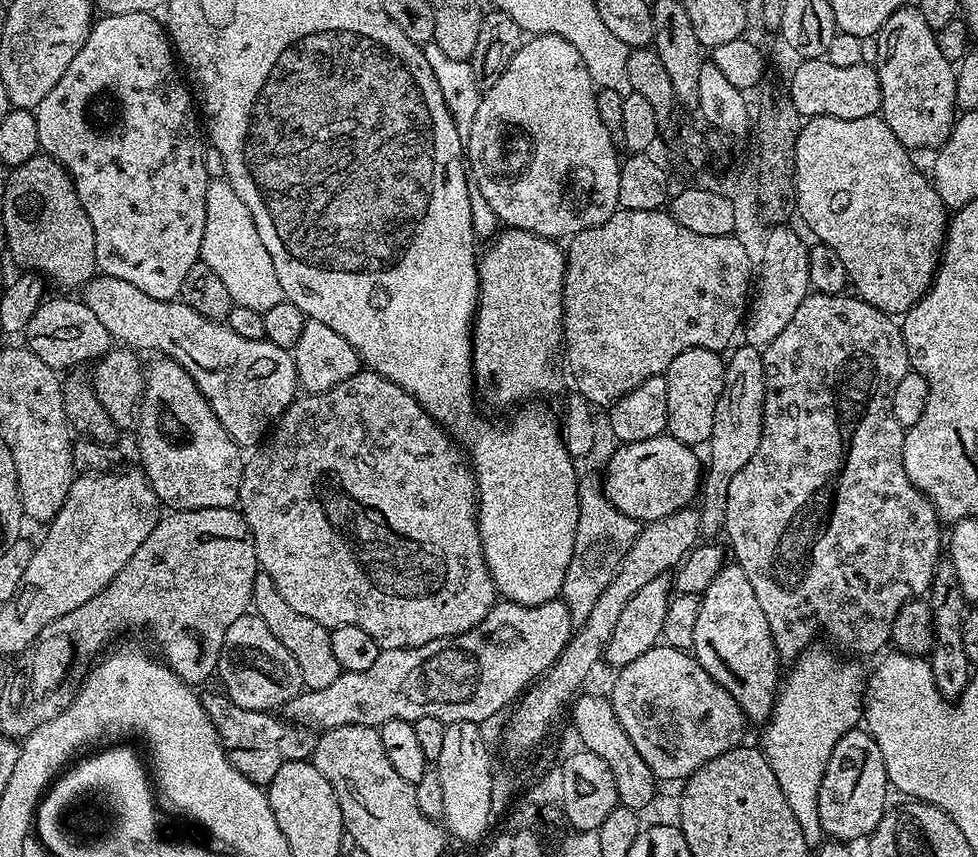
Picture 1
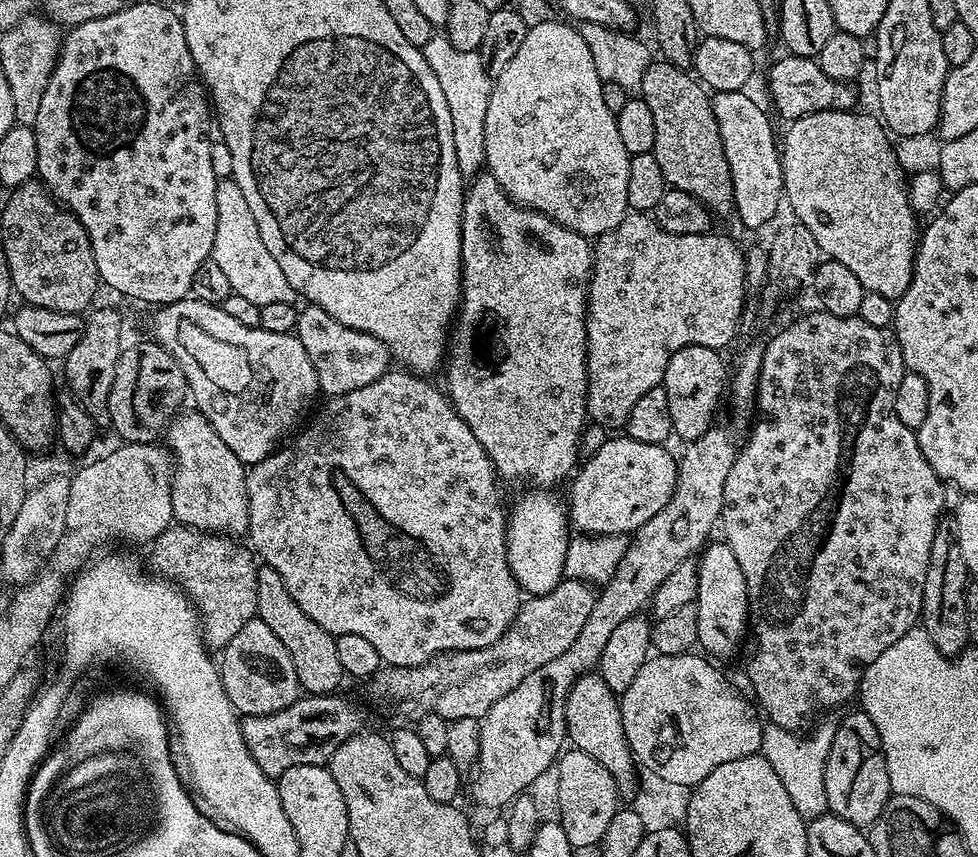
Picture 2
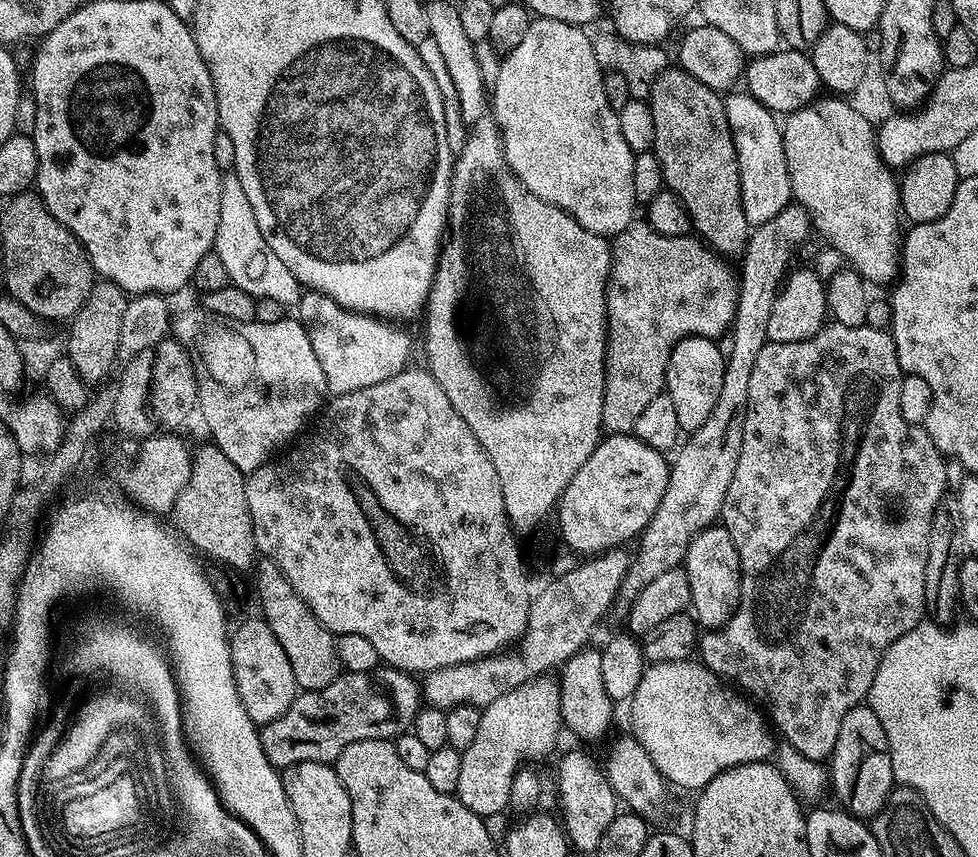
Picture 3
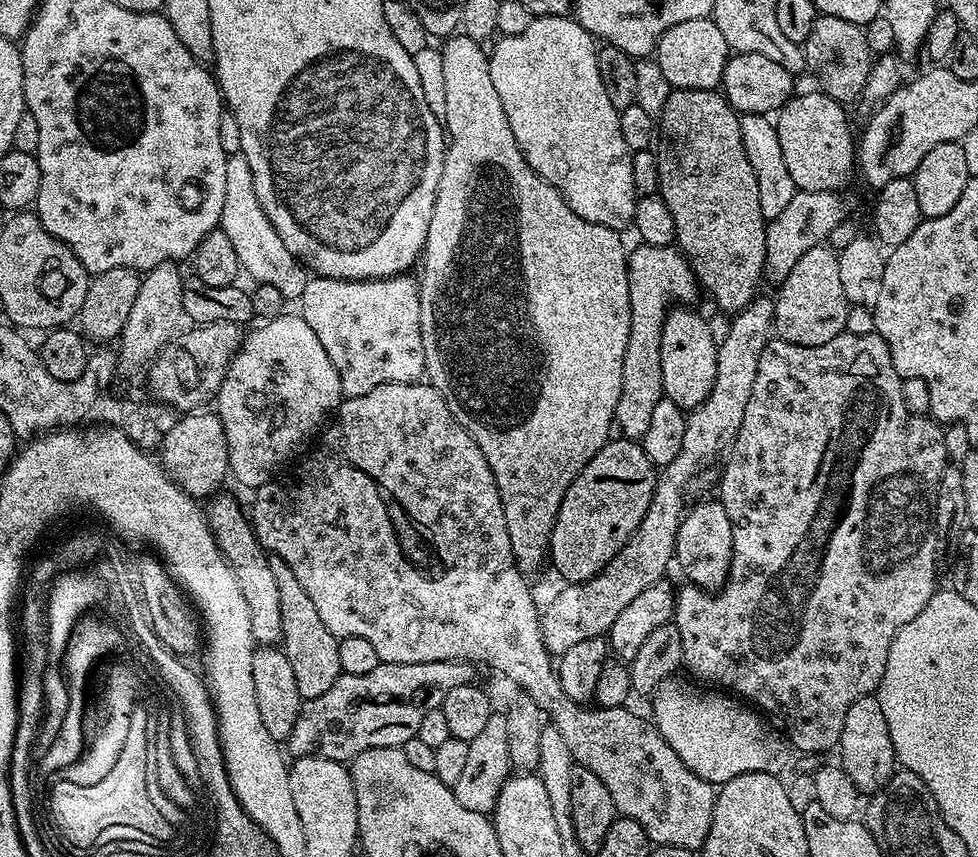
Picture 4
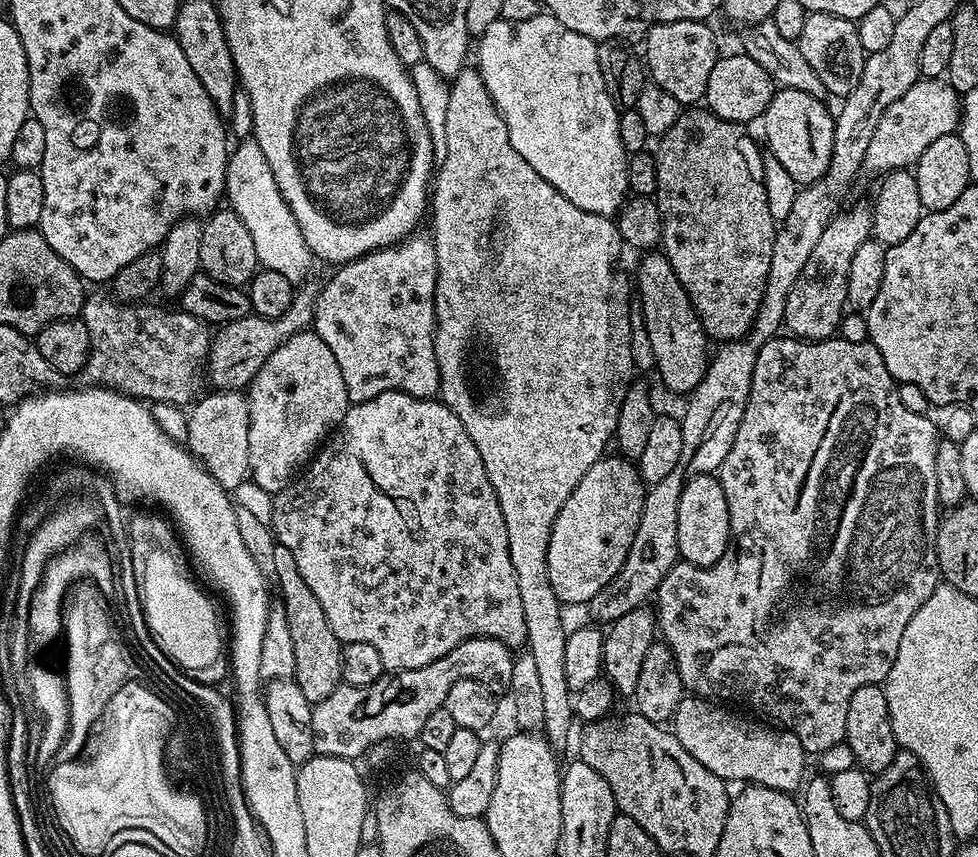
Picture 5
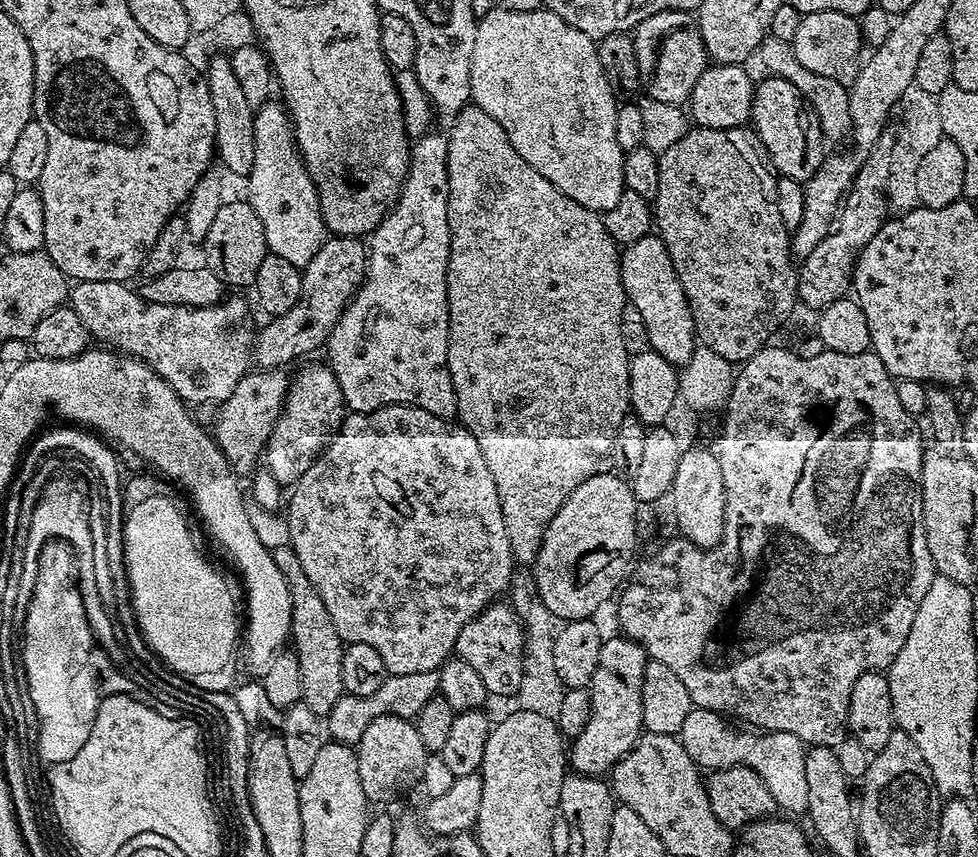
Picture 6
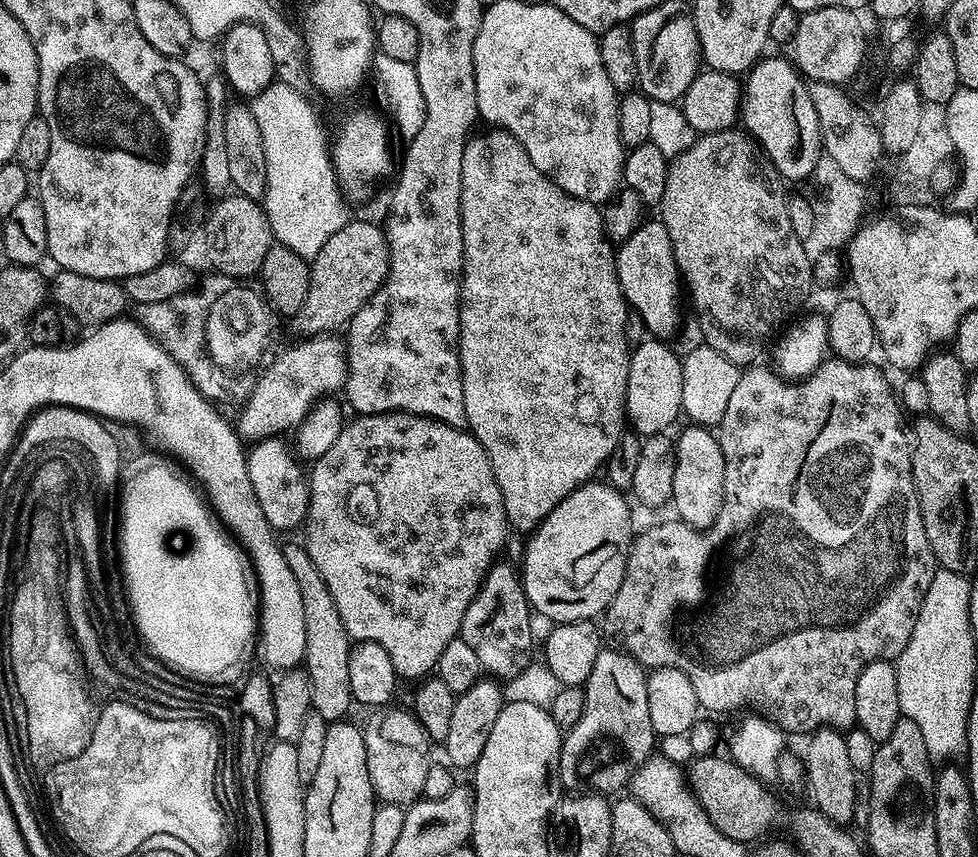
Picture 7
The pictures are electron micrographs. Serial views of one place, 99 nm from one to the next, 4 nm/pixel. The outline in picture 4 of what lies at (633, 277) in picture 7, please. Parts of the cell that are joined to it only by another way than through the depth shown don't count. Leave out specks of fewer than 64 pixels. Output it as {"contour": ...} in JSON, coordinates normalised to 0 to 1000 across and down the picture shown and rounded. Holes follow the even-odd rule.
{"contour":[[[703,357],[688,358],[684,363],[683,370],[679,373],[677,399],[675,400],[679,462],[685,469],[689,469],[694,476],[700,478],[713,476],[715,471],[722,469],[722,464],[730,450],[730,441],[734,436],[734,413],[732,412],[732,403],[734,400],[733,389],[728,389],[727,380],[714,365],[708,363],[712,362]]]}

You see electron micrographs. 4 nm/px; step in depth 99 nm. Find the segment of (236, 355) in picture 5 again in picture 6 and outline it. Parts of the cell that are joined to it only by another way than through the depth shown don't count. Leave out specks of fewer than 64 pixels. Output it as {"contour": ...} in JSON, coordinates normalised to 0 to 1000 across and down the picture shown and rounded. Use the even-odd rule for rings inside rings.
{"contour":[[[336,274],[331,286],[309,313],[309,343],[292,366],[279,369],[270,384],[260,392],[260,420],[267,431],[282,432],[306,415],[315,415],[332,405],[335,391],[342,385],[346,371],[363,345],[376,315],[377,291],[371,279],[362,275]]]}

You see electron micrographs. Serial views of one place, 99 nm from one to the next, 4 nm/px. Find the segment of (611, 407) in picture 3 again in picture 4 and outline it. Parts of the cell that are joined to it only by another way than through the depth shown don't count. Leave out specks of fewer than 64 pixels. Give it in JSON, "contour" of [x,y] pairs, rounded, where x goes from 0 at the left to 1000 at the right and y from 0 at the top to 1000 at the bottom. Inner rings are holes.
{"contour":[[[657,282],[651,284],[650,291],[642,294],[642,333],[644,334],[644,394],[640,404],[640,418],[636,427],[636,460],[632,464],[630,475],[629,498],[634,499],[635,510],[653,515],[661,506],[665,497],[665,488],[669,483],[669,474],[679,462],[677,450],[677,380],[679,373],[688,356],[711,356],[712,344],[717,344],[718,337],[712,327],[712,321],[702,299],[695,293],[694,288],[665,287]]]}

